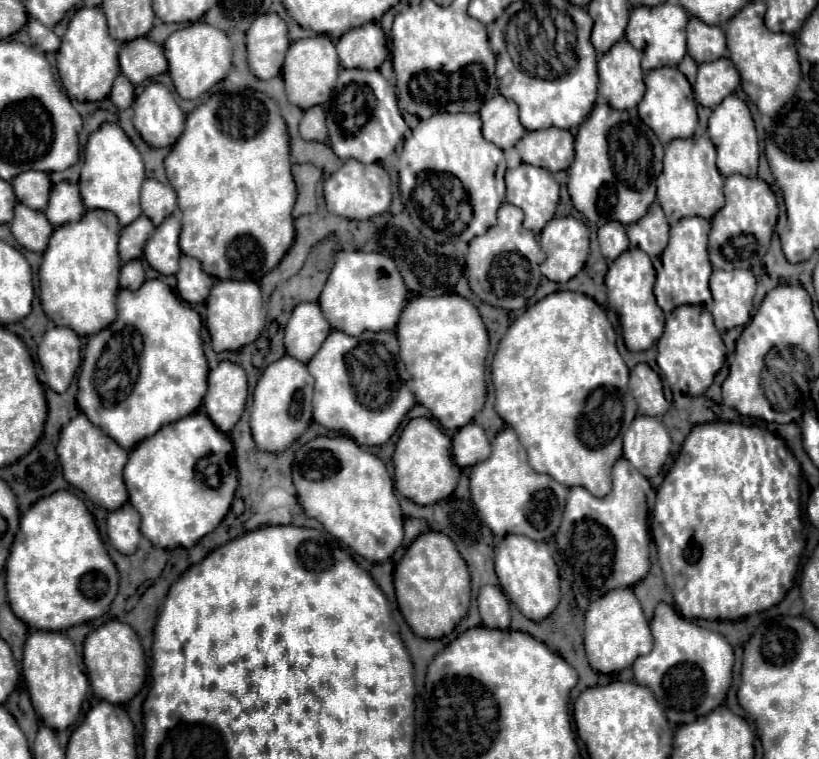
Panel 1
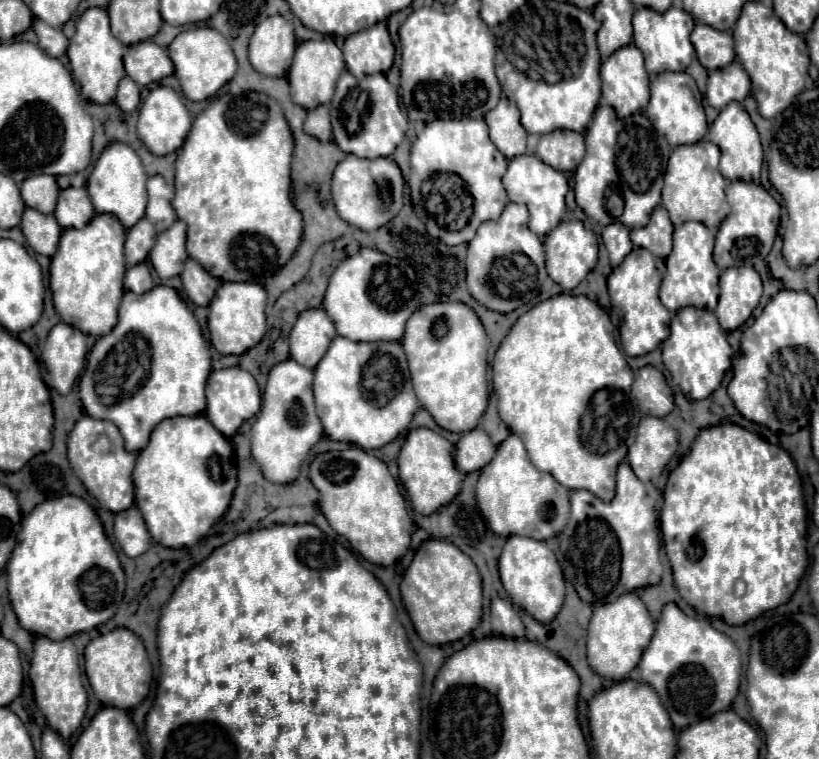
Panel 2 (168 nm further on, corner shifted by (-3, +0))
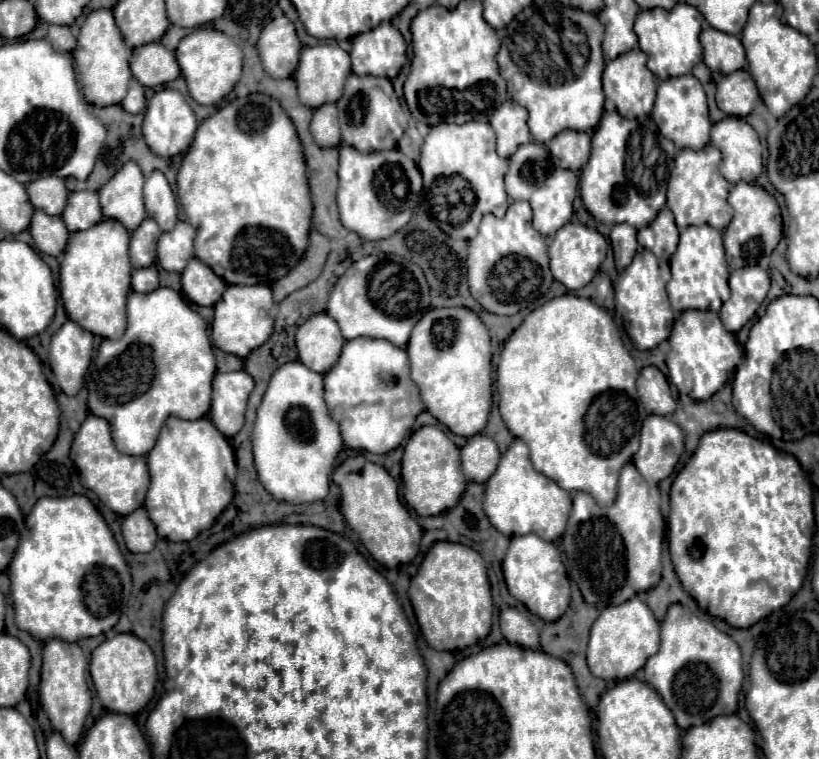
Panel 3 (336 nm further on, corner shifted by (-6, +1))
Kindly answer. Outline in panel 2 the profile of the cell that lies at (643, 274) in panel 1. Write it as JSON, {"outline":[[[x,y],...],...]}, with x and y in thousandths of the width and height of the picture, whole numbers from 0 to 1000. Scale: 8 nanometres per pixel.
{"outline":[[[774,327],[742,364],[746,406],[756,416],[757,448],[767,469],[784,469],[806,456],[818,440],[818,411],[803,393],[808,361],[799,348],[799,337],[789,327]]]}

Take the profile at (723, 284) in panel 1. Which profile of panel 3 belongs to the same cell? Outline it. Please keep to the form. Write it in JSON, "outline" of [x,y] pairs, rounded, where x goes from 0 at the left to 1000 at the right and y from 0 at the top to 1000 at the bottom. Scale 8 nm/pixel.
{"outline":[[[912,349],[893,360],[890,378],[893,391],[883,399],[878,418],[888,436],[900,439],[932,399],[939,383],[939,362],[927,349]]]}

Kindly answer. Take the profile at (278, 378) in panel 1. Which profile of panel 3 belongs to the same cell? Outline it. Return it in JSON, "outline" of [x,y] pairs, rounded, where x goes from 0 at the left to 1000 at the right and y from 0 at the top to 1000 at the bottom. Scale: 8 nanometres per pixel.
{"outline":[[[368,476],[343,481],[333,491],[314,539],[306,584],[314,628],[338,660],[365,665],[397,657],[402,650],[402,626],[419,592],[419,581],[411,557],[397,539],[394,494],[382,491]]]}

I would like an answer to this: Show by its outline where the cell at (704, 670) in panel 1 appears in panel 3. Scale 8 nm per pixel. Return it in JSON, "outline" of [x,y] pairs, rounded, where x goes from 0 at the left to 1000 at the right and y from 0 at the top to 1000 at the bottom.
{"outline":[[[822,794],[807,821],[807,852],[788,874],[788,897],[802,908],[832,960],[853,955],[853,947],[868,950],[875,942],[893,942],[900,937],[900,918],[907,903],[907,874],[902,850],[890,837],[880,834],[868,818],[853,816],[832,794]]]}

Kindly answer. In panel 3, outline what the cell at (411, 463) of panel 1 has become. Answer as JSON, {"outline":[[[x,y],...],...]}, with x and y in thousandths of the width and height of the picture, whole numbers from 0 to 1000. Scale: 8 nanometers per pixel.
{"outline":[[[536,563],[509,565],[495,586],[495,599],[490,613],[492,613],[490,618],[492,657],[509,679],[524,681],[553,671],[570,642],[568,626],[563,623],[560,592]]]}

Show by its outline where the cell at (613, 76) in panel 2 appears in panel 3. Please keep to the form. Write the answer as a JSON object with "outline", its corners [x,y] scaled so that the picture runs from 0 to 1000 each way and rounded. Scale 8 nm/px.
{"outline":[[[770,65],[768,70],[748,78],[741,83],[736,94],[736,120],[744,133],[751,136],[751,141],[758,154],[766,157],[783,157],[790,154],[797,144],[797,128],[800,128],[802,107],[800,99],[790,91],[790,75],[783,70],[783,65]]]}

